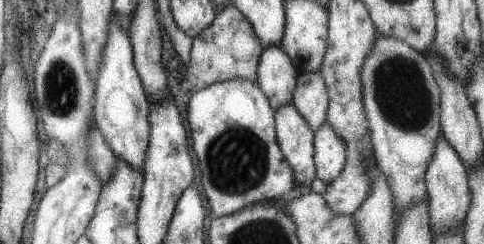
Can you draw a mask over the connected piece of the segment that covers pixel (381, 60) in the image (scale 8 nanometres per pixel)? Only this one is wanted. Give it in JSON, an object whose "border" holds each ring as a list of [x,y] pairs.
{"border":[[[378,33],[360,65],[360,83],[373,156],[378,169],[387,177],[396,225],[398,211],[427,199],[424,173],[441,134],[438,87],[423,54]]]}

